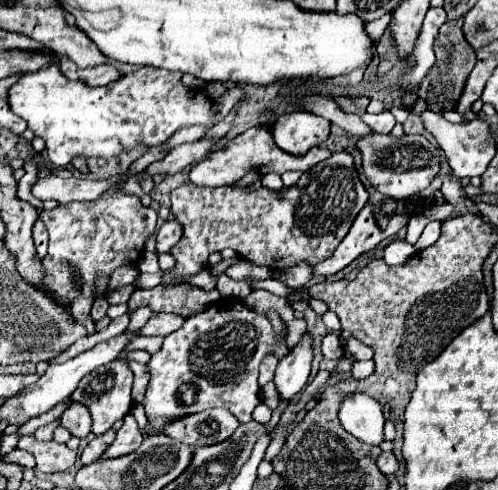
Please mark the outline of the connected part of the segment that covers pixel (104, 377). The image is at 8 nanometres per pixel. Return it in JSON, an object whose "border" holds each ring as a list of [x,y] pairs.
{"border":[[[116,359],[108,365],[102,365],[100,369],[92,371],[90,375],[86,375],[76,391],[72,393],[72,401],[80,403],[80,405],[86,405],[88,411],[90,411],[90,417],[92,417],[92,433],[96,435],[102,435],[106,433],[118,419],[124,419],[126,413],[130,411],[130,405],[132,405],[132,399],[130,399],[130,387],[132,387],[132,371],[128,369],[126,365],[126,359]]]}

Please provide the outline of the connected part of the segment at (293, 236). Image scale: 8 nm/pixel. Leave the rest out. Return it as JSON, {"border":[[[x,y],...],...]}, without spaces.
{"border":[[[344,151],[324,159],[320,165],[304,173],[296,185],[282,187],[280,191],[270,191],[266,187],[260,187],[248,193],[248,189],[240,185],[226,185],[226,187],[212,189],[212,187],[196,187],[192,183],[186,183],[172,191],[170,209],[174,213],[174,219],[182,225],[184,235],[170,249],[170,255],[176,259],[176,267],[164,273],[164,283],[170,281],[172,277],[190,277],[202,271],[208,265],[208,255],[222,251],[226,247],[234,249],[240,257],[256,265],[266,265],[270,269],[288,269],[298,265],[300,261],[306,261],[308,265],[316,265],[328,259],[336,251],[336,247],[348,233],[354,217],[366,203],[368,203],[368,191],[358,179],[352,157]]]}

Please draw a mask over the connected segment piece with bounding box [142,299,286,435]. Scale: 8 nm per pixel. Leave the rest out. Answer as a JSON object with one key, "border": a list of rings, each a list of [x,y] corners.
{"border":[[[218,301],[206,311],[188,317],[178,331],[164,337],[162,349],[148,363],[150,383],[142,401],[148,417],[148,425],[144,431],[148,435],[158,435],[160,431],[164,431],[164,425],[168,425],[168,421],[176,421],[176,417],[186,417],[212,407],[224,407],[232,411],[240,423],[248,423],[252,419],[252,411],[260,405],[258,365],[270,351],[284,355],[286,349],[284,345],[278,345],[274,341],[274,329],[266,315],[246,309],[242,301]]]}

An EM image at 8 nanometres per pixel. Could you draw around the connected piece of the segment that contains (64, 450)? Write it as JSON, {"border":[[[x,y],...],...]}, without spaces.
{"border":[[[28,435],[20,437],[16,449],[24,449],[24,451],[32,453],[36,459],[36,469],[42,473],[66,471],[76,461],[76,451],[70,451],[64,443],[56,443],[56,441],[42,443]]]}

